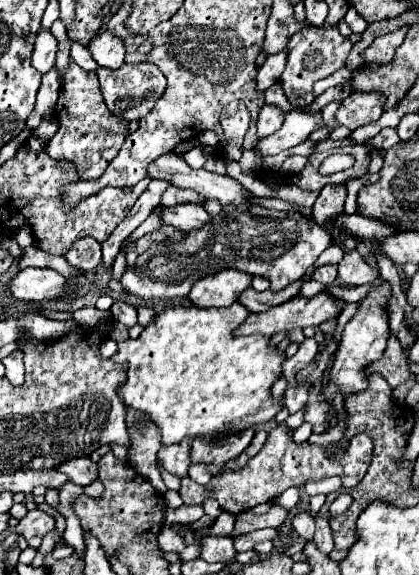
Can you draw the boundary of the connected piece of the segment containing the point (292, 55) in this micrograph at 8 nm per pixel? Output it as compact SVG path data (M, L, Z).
M307 27L291 37L291 41L287 43L287 67L281 75L281 85L283 85L285 97L293 109L307 107L315 101L313 83L319 79L325 79L325 77L333 75L337 69L345 67L351 47L353 47L353 43L349 39L345 39L337 27L329 27L329 29Z

